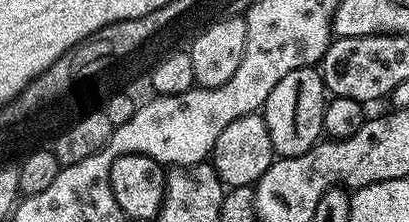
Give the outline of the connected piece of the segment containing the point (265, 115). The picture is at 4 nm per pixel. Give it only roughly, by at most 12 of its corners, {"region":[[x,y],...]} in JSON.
{"region":[[299,67],[261,108],[274,154],[304,155],[324,134],[323,76]]}

